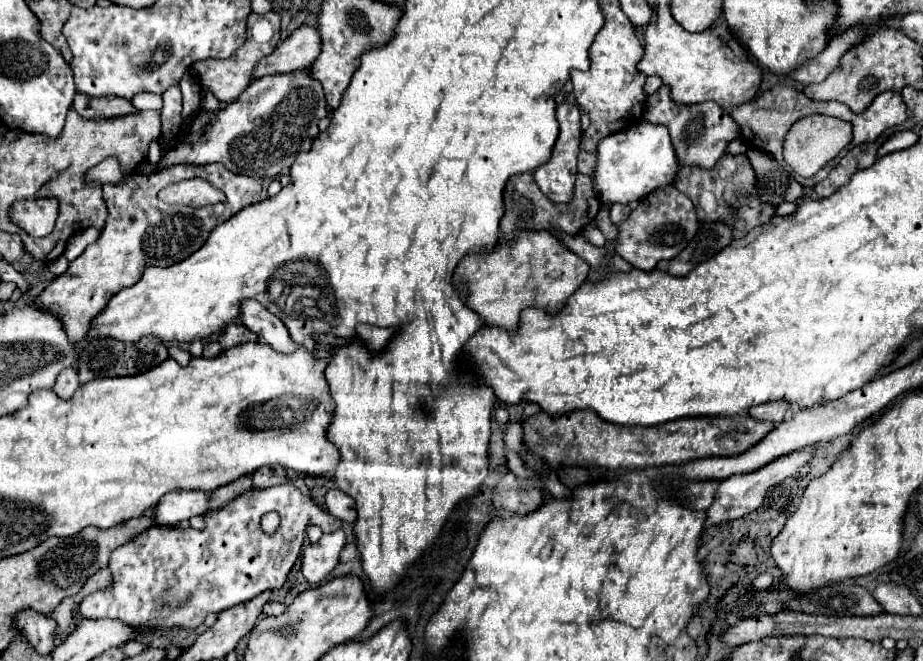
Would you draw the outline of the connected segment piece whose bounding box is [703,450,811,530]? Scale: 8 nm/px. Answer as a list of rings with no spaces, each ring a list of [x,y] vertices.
[[[795,450],[787,456],[781,456],[779,460],[755,470],[755,472],[749,472],[749,474],[737,474],[737,476],[731,476],[727,480],[721,480],[719,482],[719,488],[715,492],[715,500],[711,504],[711,508],[707,508],[707,520],[703,524],[705,530],[709,530],[711,526],[719,526],[719,524],[727,524],[735,518],[741,518],[741,516],[747,516],[749,512],[757,510],[763,500],[765,500],[765,492],[773,486],[773,484],[779,484],[783,482],[785,478],[789,478],[791,474],[795,474],[803,464],[807,464],[811,460],[811,454],[807,454],[805,450]]]

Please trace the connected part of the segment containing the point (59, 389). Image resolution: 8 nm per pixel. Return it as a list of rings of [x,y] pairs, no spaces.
[[[63,370],[59,374],[55,386],[53,386],[55,394],[59,398],[63,398],[63,400],[69,400],[75,394],[77,388],[79,388],[79,378],[77,378],[77,372],[75,370]]]

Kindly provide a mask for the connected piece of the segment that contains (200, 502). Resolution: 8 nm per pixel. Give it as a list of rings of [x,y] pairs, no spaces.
[[[167,492],[155,508],[153,508],[153,522],[175,526],[181,520],[189,520],[191,516],[207,512],[207,494],[205,492]]]

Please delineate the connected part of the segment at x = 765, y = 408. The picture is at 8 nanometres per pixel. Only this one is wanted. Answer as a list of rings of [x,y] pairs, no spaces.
[[[777,400],[777,402],[771,402],[771,404],[759,404],[755,408],[749,410],[749,414],[753,418],[759,418],[759,420],[771,420],[773,424],[779,424],[783,420],[783,416],[787,414],[791,404],[787,404],[787,400]]]

